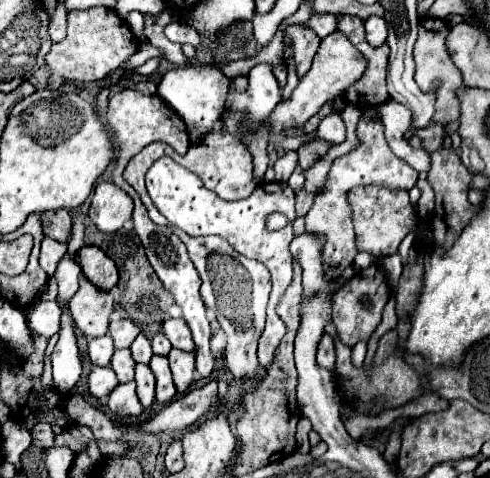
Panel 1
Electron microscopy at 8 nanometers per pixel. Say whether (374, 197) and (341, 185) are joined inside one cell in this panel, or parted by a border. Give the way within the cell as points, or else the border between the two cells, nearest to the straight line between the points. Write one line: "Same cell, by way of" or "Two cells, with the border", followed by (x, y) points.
Two cells, with the border (359, 251), (355, 245), (353, 212), (348, 200), (348, 194), (357, 187), (382, 187), (391, 191), (409, 191)

